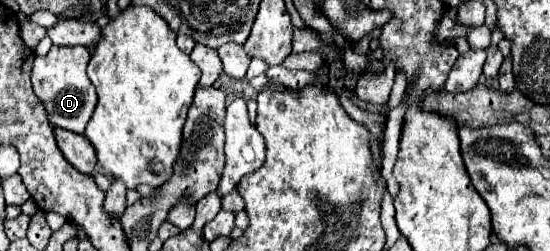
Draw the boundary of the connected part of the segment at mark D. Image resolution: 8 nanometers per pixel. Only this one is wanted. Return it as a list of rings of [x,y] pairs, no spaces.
[[[53,46],[47,56],[37,56],[31,70],[33,90],[43,102],[53,126],[83,134],[97,104],[97,92],[87,78],[87,60],[91,52],[85,46]]]

